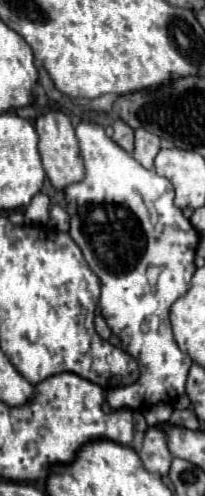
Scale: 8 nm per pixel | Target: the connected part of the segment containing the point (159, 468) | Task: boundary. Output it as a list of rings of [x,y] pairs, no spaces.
[[[151,427],[145,433],[139,457],[141,457],[141,461],[143,461],[143,465],[145,465],[147,471],[159,473],[159,475],[167,475],[169,473],[173,455],[171,455],[171,451],[167,447],[165,433],[159,427]]]

